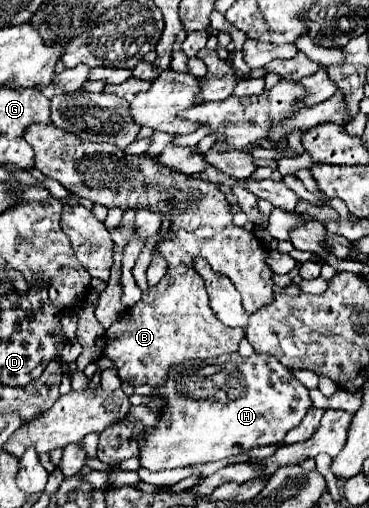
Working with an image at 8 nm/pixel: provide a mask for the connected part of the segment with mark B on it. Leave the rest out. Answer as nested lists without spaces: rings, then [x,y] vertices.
[[[31,123],[31,127],[27,127],[23,137],[27,139],[27,143],[35,151],[35,169],[39,169],[49,179],[59,181],[69,193],[73,193],[81,199],[89,199],[93,203],[105,205],[105,207],[119,207],[119,209],[147,207],[147,209],[159,211],[165,219],[171,221],[169,229],[177,235],[175,241],[161,241],[154,248],[154,251],[167,261],[167,273],[159,281],[159,285],[149,287],[149,291],[143,293],[139,303],[135,307],[125,309],[119,315],[119,319],[105,331],[103,355],[113,361],[113,367],[117,369],[117,375],[121,381],[129,381],[131,385],[159,387],[165,383],[167,371],[177,363],[183,363],[187,359],[219,357],[223,353],[231,353],[231,351],[239,349],[239,341],[245,337],[245,331],[241,327],[237,327],[237,329],[231,329],[231,333],[223,333],[223,323],[213,315],[213,311],[209,307],[203,277],[195,271],[193,261],[205,259],[213,271],[227,275],[233,281],[235,289],[241,293],[243,307],[247,313],[255,313],[259,307],[263,307],[275,299],[273,271],[265,263],[267,251],[263,249],[263,245],[255,237],[255,233],[233,225],[231,213],[229,213],[229,203],[225,201],[225,195],[217,189],[215,183],[195,181],[183,173],[163,169],[161,165],[157,165],[155,157],[125,155],[121,149],[117,149],[115,145],[109,145],[109,143],[81,141],[77,135],[63,131],[63,129],[55,127],[53,123],[47,123],[47,125]]]

